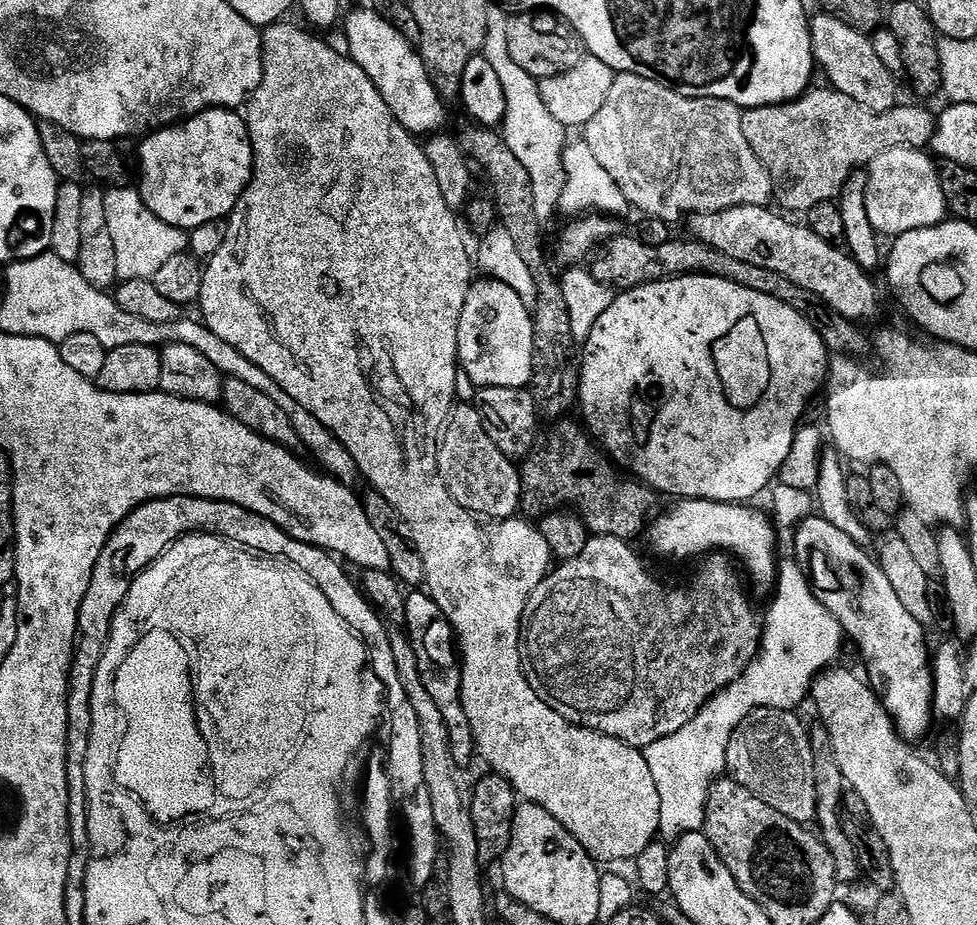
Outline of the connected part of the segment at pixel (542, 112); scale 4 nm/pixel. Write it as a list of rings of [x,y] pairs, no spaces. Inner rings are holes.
[[[492,6],[488,10],[488,29],[482,55],[502,81],[502,94],[506,94],[506,114],[502,125],[502,135],[506,146],[514,153],[514,158],[526,166],[526,174],[530,174],[530,186],[534,186],[534,214],[541,226],[548,224],[552,215],[560,212],[560,199],[566,183],[566,172],[563,170],[563,154],[570,140],[569,129],[565,128],[558,118],[553,118],[550,110],[540,97],[540,85],[522,66],[510,58],[510,50],[506,43],[506,22],[509,13],[503,7]]]

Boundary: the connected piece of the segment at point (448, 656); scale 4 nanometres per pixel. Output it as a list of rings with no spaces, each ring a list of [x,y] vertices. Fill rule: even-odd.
[[[409,591],[404,601],[406,602],[406,635],[417,655],[418,673],[421,674],[427,693],[438,706],[443,721],[446,722],[450,735],[450,752],[455,763],[465,770],[471,769],[477,750],[473,730],[470,727],[470,718],[466,718],[466,710],[462,710],[462,674],[458,641],[452,631],[452,624],[444,617],[442,610],[433,602],[427,591]]]

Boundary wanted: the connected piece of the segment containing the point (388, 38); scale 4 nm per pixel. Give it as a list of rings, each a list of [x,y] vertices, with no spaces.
[[[364,6],[357,12],[352,12],[342,24],[344,37],[348,40],[347,55],[362,66],[362,70],[378,86],[378,94],[382,94],[382,102],[390,106],[394,118],[417,138],[427,137],[437,131],[436,124],[444,120],[440,113],[442,101],[438,90],[430,82],[426,74],[426,66],[422,62],[419,51],[413,41],[402,38],[386,18],[372,11],[371,7]]]

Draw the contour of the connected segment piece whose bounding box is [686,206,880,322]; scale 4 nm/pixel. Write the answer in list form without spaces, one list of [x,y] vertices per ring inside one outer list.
[[[738,206],[721,212],[707,212],[687,217],[686,225],[688,224],[689,230],[692,231],[691,239],[699,240],[701,244],[710,246],[714,250],[722,250],[722,254],[730,254],[730,258],[751,262],[753,266],[763,266],[765,270],[774,270],[774,274],[782,274],[782,278],[790,278],[794,286],[802,286],[802,290],[823,300],[827,308],[842,314],[842,318],[853,322],[874,319],[880,312],[880,296],[876,293],[875,282],[868,277],[871,275],[856,265],[843,247],[818,238],[818,234],[811,232],[803,223],[795,224],[792,221],[795,219],[779,211],[776,211],[777,213],[772,211],[771,207]]]

